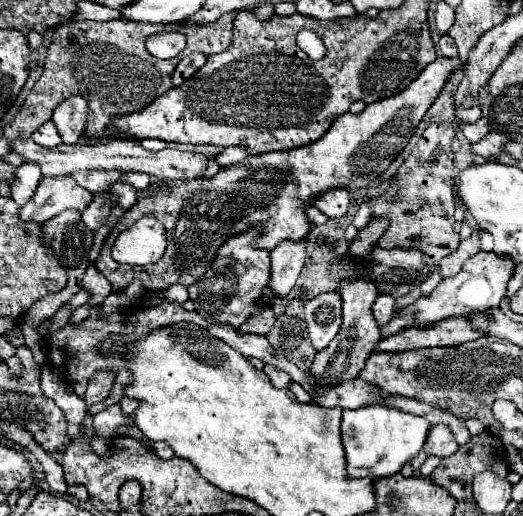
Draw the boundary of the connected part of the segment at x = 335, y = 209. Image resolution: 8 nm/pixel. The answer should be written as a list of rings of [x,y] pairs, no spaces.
[[[345,188],[327,190],[327,192],[323,192],[323,194],[319,194],[319,196],[313,198],[313,206],[319,208],[329,218],[339,218],[339,216],[343,216],[347,212],[349,192]]]

